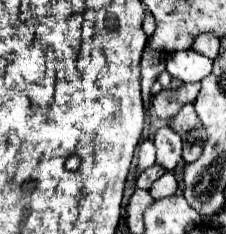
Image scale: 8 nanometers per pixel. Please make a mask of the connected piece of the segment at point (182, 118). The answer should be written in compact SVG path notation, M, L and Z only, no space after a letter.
M186 104L180 108L180 112L176 116L172 116L170 120L172 130L176 130L184 142L184 160L192 162L200 156L204 140L206 140L206 132L204 126L200 124L196 110L192 104Z

